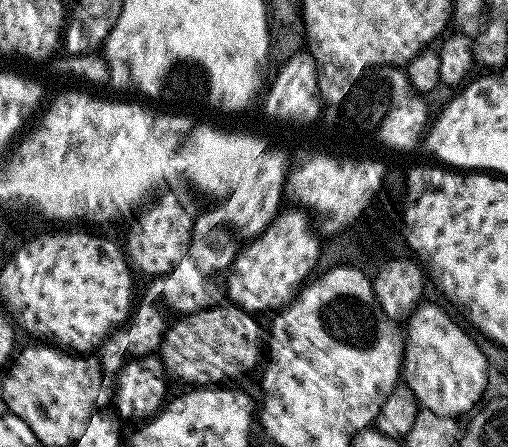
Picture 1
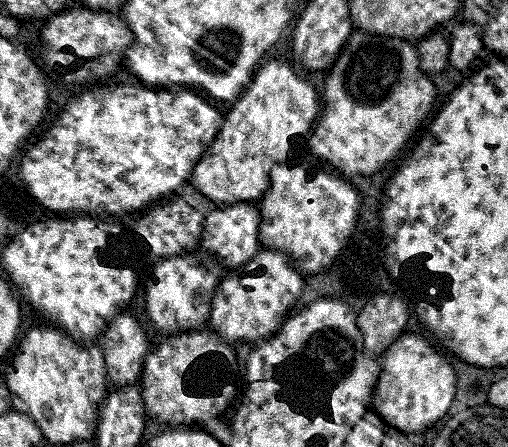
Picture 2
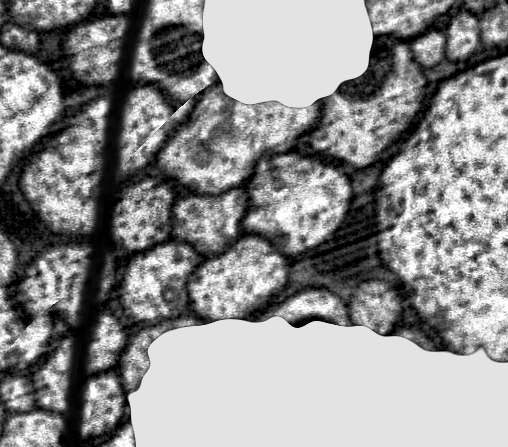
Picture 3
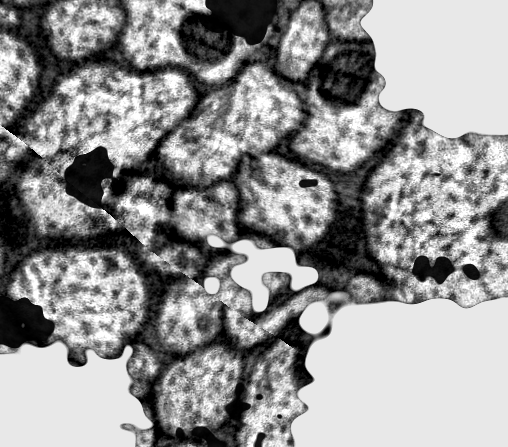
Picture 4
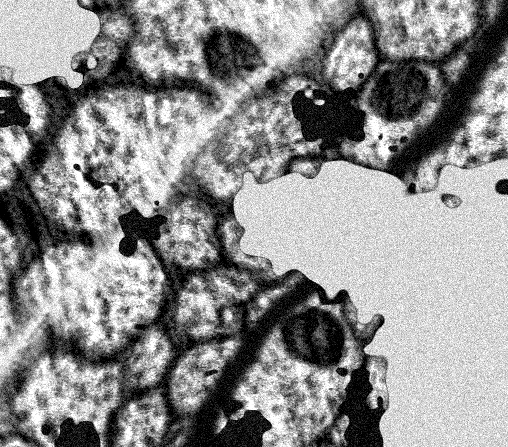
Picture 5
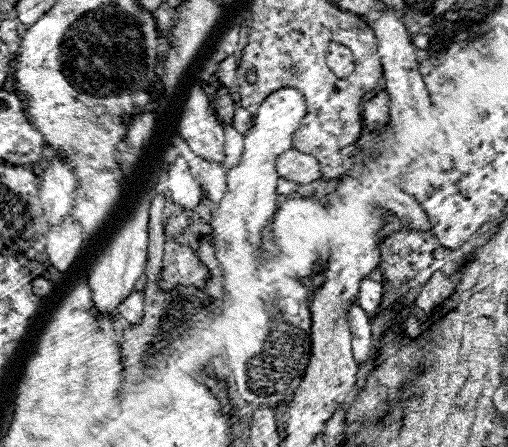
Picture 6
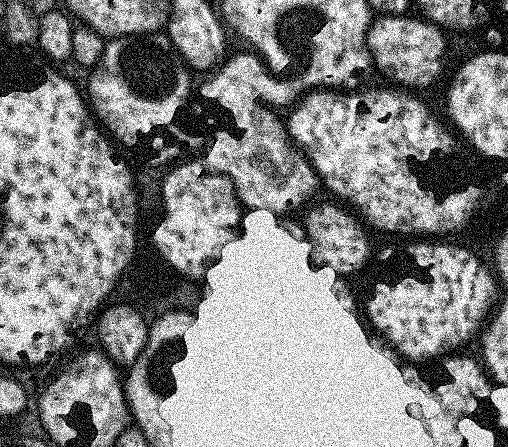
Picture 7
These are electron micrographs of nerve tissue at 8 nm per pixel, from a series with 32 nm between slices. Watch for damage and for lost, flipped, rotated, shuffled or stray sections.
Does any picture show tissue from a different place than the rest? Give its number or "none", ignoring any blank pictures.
6

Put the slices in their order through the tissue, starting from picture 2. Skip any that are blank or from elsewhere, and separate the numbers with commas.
2, 1, 5, 7, 3, 4

